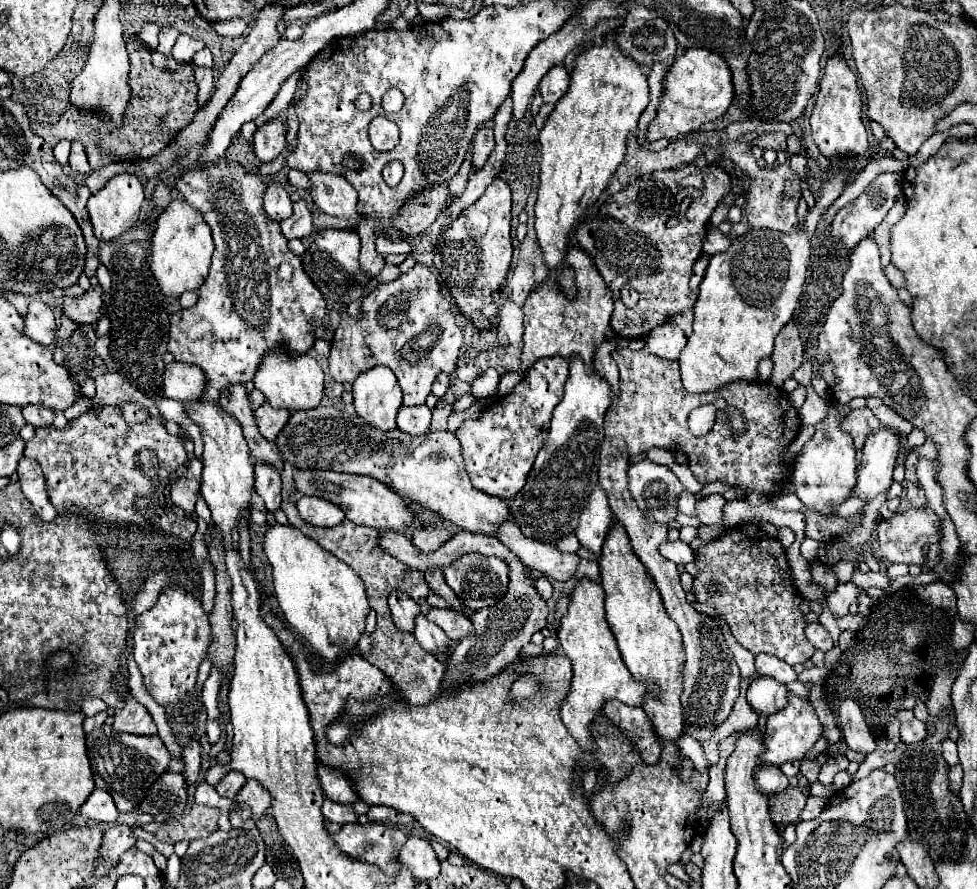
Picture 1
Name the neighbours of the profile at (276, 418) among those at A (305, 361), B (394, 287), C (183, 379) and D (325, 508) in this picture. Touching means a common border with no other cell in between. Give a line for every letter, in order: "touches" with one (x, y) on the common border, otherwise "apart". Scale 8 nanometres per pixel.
A: touches (277, 408)
B: apart
C: apart
D: apart

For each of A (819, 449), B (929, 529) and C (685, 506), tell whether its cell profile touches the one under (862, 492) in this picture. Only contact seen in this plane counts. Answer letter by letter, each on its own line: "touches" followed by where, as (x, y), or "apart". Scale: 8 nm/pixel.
A: touches (856, 476)
B: apart
C: apart

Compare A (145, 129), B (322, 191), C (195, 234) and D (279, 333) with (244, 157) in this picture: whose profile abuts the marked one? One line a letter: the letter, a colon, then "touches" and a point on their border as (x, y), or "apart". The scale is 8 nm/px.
A: apart
B: apart
C: apart
D: touches (240, 165)

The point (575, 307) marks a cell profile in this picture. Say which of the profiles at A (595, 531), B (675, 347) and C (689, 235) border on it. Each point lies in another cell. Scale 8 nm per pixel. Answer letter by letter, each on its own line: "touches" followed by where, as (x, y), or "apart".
A: apart
B: apart
C: touches (601, 278)

